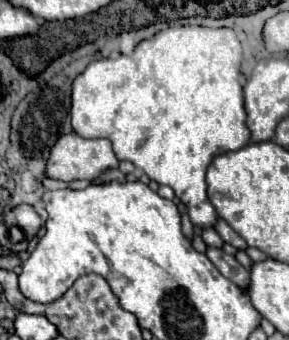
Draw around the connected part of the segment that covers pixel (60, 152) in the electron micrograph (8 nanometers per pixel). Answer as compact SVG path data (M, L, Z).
M65 134L51 148L47 176L57 180L93 180L107 168L117 168L119 160L105 138L83 138Z

